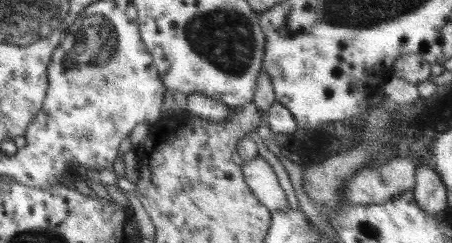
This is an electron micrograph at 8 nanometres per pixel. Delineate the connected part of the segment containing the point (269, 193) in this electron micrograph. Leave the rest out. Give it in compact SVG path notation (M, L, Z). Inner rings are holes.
M259 154L242 168L244 181L257 200L271 212L288 209L286 194L278 183L275 171Z

